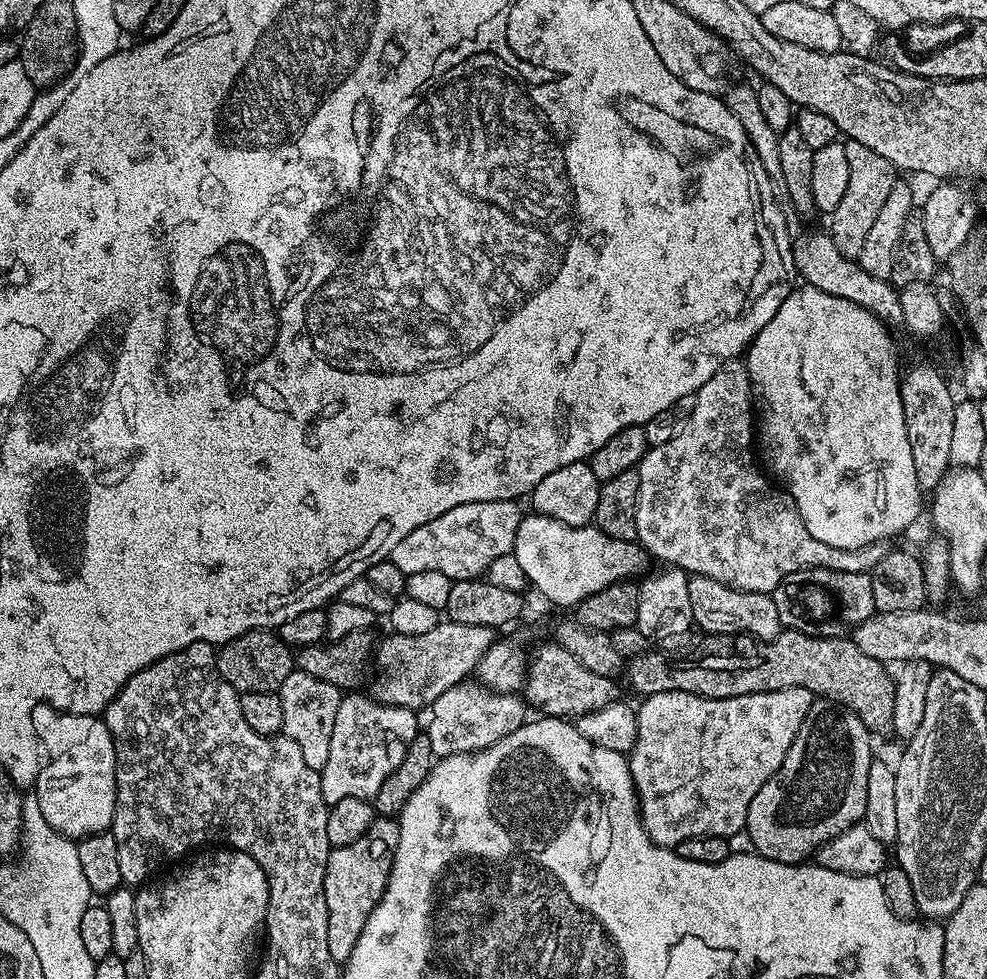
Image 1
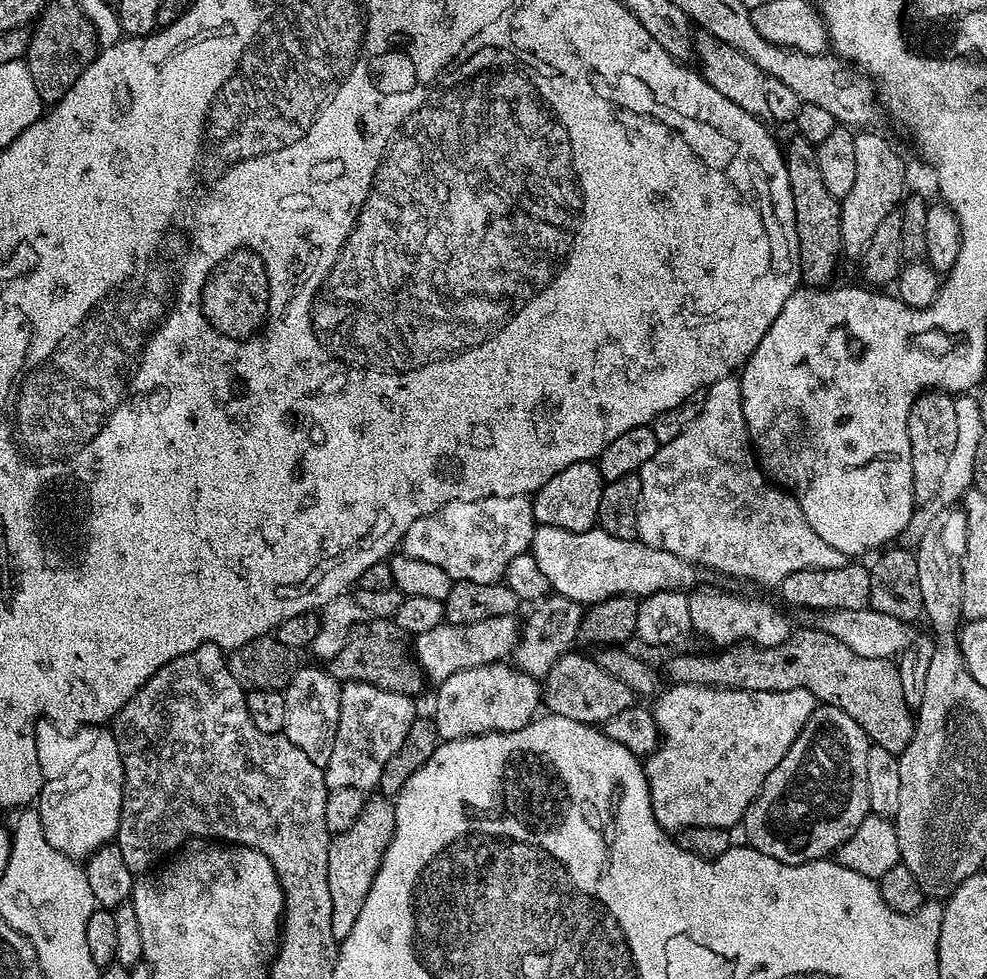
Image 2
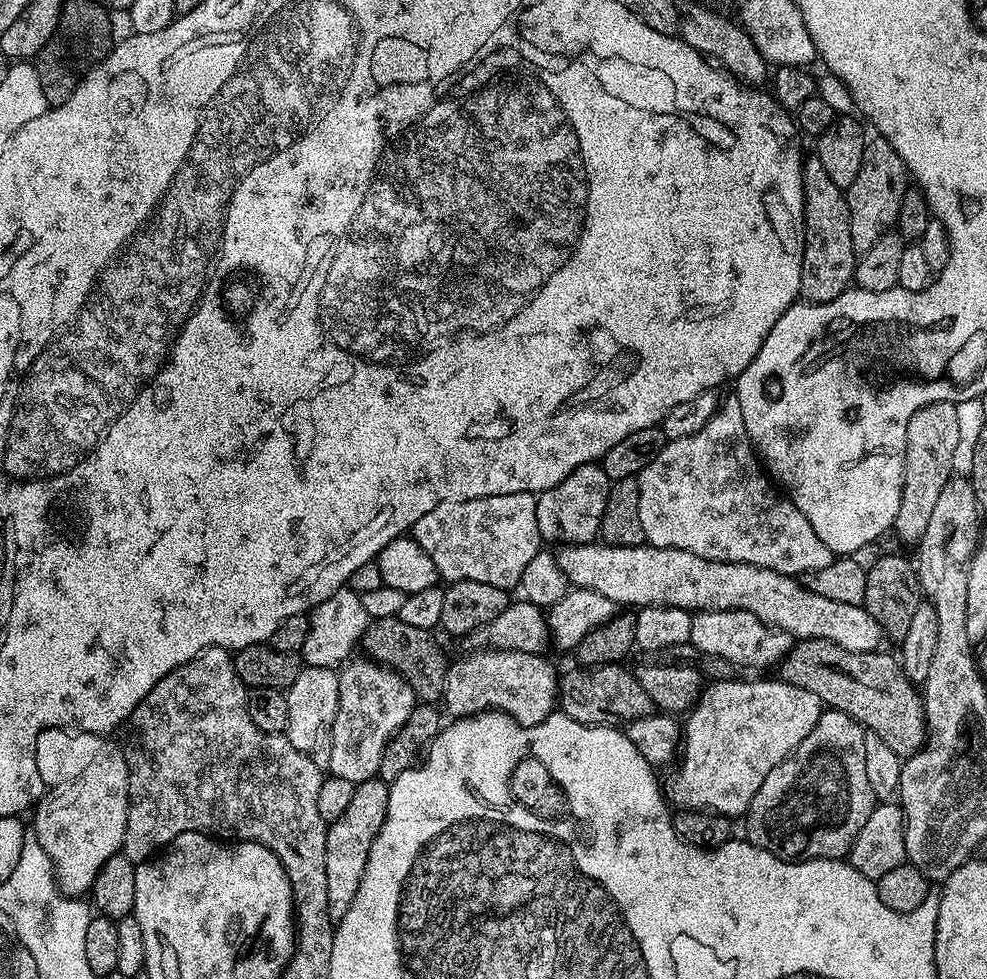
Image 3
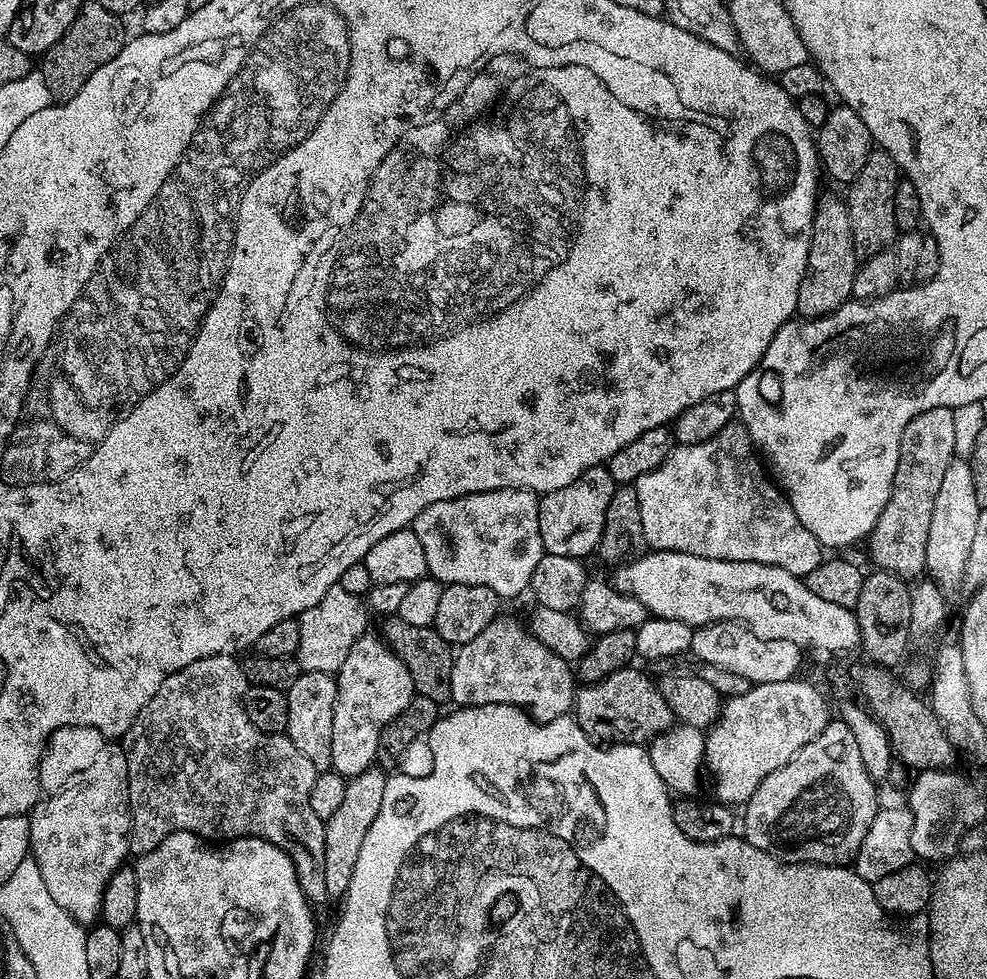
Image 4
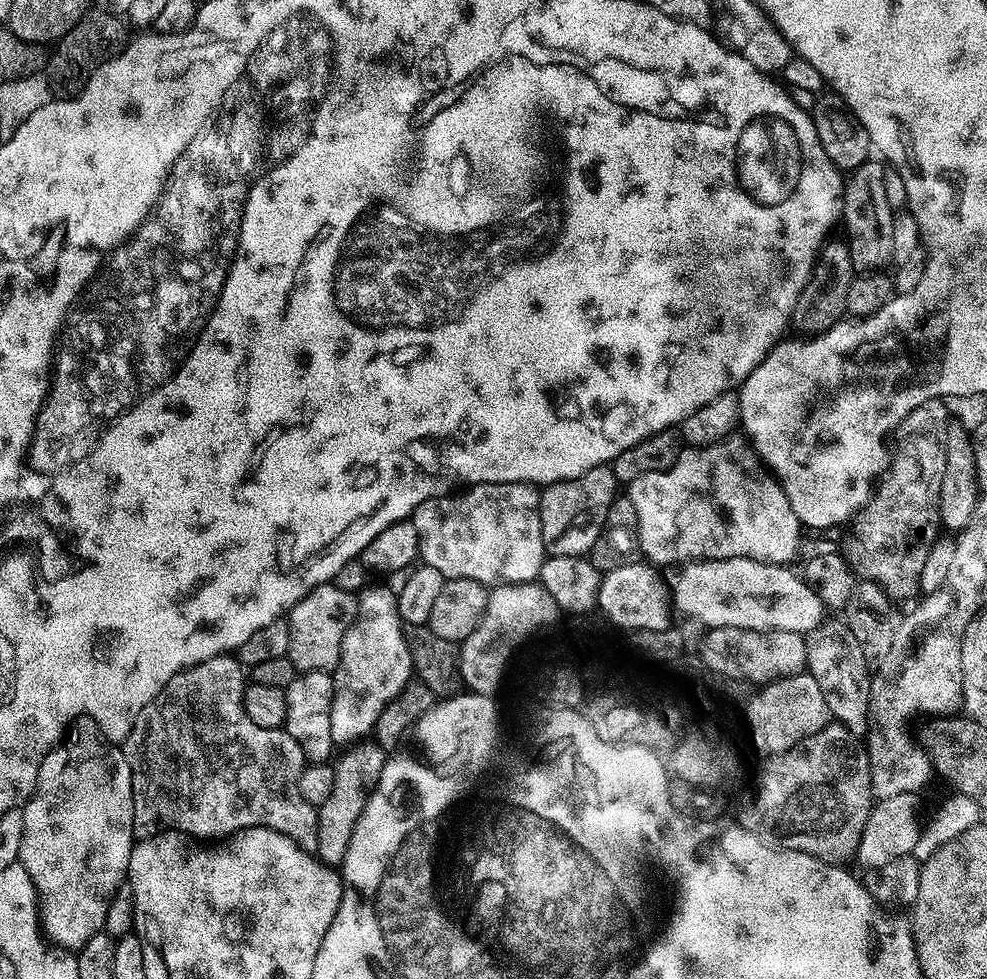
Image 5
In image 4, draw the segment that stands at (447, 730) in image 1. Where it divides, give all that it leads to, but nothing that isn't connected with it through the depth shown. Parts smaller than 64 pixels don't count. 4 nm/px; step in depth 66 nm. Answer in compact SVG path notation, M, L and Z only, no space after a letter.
M492 620L478 638L459 645L452 657L450 697L460 706L513 704L543 722L571 713L574 696L573 665L556 656L516 620Z

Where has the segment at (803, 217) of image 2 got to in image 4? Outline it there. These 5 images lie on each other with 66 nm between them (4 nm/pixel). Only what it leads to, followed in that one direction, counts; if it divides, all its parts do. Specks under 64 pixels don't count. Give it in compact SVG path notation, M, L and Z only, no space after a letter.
M836 196L819 197L812 219L810 254L806 271L798 286L796 310L801 317L815 318L837 312L843 304L853 299L854 274L858 267L858 253L850 230L850 214L847 203Z

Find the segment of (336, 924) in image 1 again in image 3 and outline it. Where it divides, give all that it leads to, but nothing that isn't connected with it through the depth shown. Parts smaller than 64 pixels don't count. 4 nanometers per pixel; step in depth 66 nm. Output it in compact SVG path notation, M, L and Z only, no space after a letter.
M373 778L356 785L354 798L350 798L350 806L346 806L342 818L328 824L326 902L330 906L330 918L334 922L342 919L346 910L350 910L350 902L354 902L354 894L358 894L358 886L366 870L366 858L370 858L370 846L374 846L374 838L378 838L378 830L382 830L382 822L386 822L387 809L388 785L379 778Z

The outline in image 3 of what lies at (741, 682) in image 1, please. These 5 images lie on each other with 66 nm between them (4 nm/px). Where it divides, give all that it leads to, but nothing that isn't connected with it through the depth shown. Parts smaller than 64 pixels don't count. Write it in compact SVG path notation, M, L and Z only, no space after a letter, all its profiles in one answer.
M796 640L792 649L784 655L784 659L778 665L779 679L787 684L802 686L810 690L810 694L818 694L821 705L837 712L844 712L851 720L856 721L861 728L871 735L882 738L894 754L902 758L913 756L916 751L924 747L928 735L928 720L924 717L924 701L917 685L904 677L904 671L900 668L900 661L885 650L875 652L851 652L842 650L829 640Z

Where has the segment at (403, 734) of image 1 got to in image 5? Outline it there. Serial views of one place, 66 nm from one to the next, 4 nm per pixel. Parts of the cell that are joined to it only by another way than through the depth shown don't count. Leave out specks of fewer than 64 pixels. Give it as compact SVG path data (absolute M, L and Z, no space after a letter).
M383 583L371 584L361 588L355 597L354 615L342 638L340 660L332 676L330 734L336 746L348 746L367 737L364 735L376 727L378 714L414 674L408 640L396 609L396 595Z

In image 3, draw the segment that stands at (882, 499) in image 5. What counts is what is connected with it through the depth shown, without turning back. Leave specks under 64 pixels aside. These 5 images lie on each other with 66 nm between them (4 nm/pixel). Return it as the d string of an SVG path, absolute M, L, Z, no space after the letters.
M934 402L930 406L922 406L910 418L904 435L904 493L898 506L898 514L894 525L894 536L905 540L911 546L919 545L922 534L926 534L926 525L930 522L930 513L934 511L934 502L938 502L938 494L942 494L942 486L953 479L951 462L954 449L958 445L958 425L956 405L950 402Z

